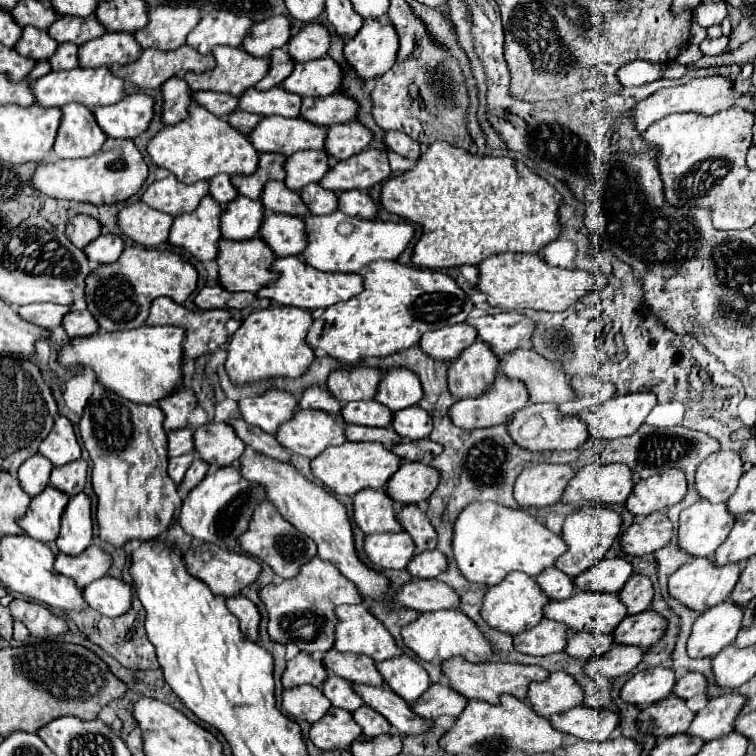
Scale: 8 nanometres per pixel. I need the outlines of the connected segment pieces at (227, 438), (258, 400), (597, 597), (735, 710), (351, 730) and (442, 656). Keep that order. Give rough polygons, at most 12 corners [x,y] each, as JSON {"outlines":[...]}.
{"outlines":[[[225,421],[197,427],[201,459],[231,465],[245,443]],[[269,389],[241,399],[249,425],[275,433],[297,411],[297,397]],[[575,591],[543,615],[571,631],[613,633],[627,617],[617,593]],[[747,697],[709,699],[687,733],[705,741],[731,733]],[[331,707],[311,725],[309,739],[323,751],[349,749],[361,737],[353,715]],[[463,611],[423,613],[401,629],[423,661],[483,663],[491,641]]]}

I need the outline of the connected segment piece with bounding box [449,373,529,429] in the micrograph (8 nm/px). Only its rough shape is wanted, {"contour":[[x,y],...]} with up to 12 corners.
{"contour":[[497,375],[477,399],[461,399],[451,421],[463,429],[507,423],[529,403],[527,385]]}

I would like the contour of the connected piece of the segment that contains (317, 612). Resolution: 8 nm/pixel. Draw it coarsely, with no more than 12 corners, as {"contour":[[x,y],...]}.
{"contour":[[319,557],[265,585],[269,637],[323,655],[335,607],[363,601]]}

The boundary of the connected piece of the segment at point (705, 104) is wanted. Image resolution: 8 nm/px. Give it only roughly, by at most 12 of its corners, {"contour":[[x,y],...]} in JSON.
{"contour":[[725,75],[659,89],[635,107],[645,131],[671,113],[711,115],[739,97]]}

